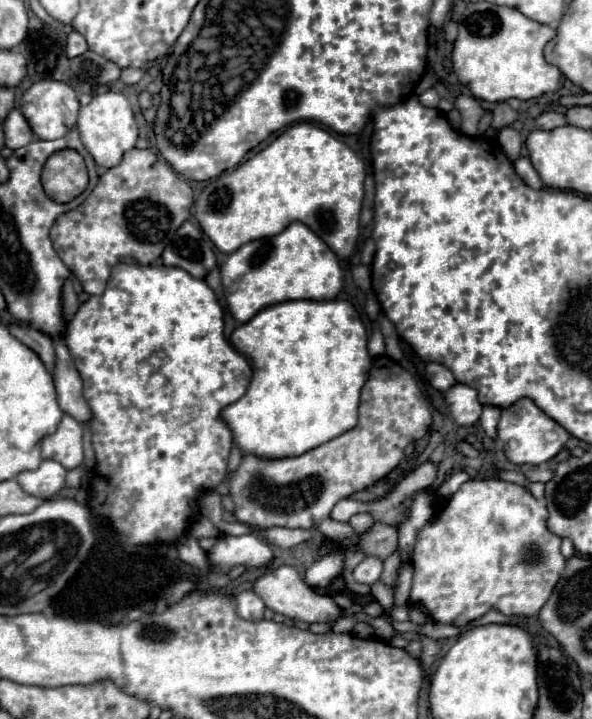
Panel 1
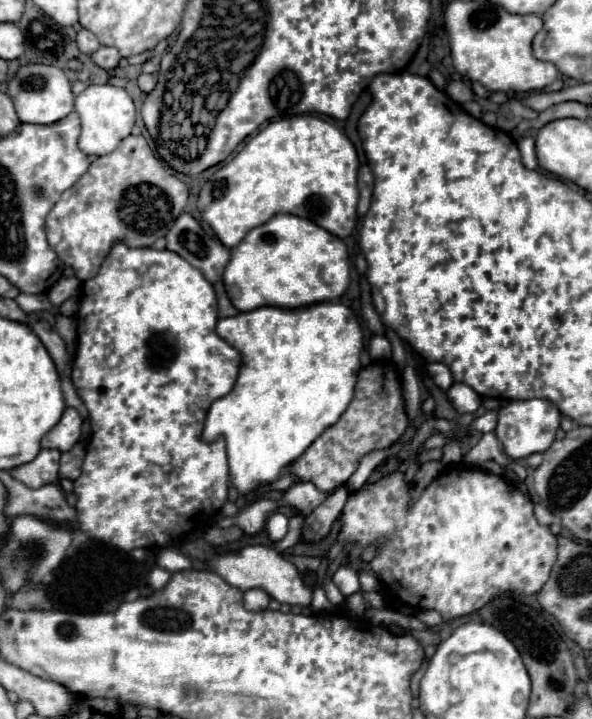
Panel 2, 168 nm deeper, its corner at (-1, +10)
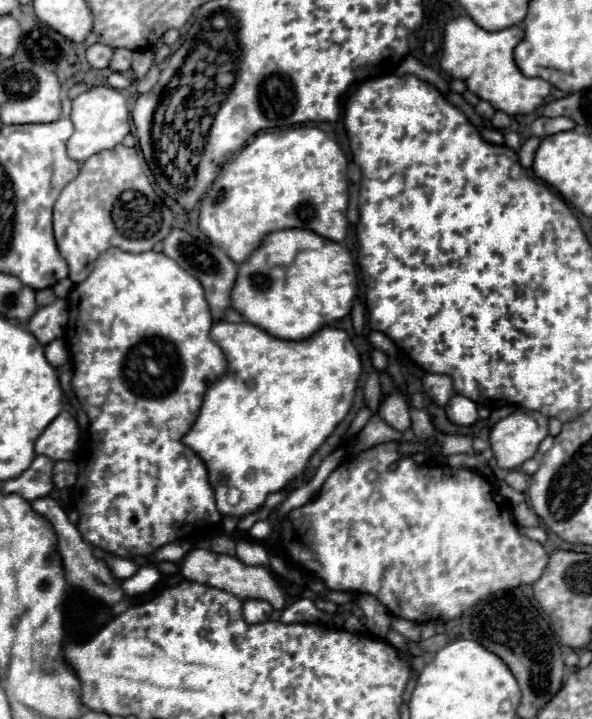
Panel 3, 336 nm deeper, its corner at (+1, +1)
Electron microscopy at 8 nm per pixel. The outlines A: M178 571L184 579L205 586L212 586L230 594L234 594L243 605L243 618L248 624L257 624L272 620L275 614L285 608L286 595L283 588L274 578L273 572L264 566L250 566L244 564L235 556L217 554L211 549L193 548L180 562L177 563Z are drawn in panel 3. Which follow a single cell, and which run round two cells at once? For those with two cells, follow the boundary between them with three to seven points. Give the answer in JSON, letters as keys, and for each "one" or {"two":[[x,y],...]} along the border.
{"A":{"two":[[242,602],[249,598],[264,599],[275,611]]}}

